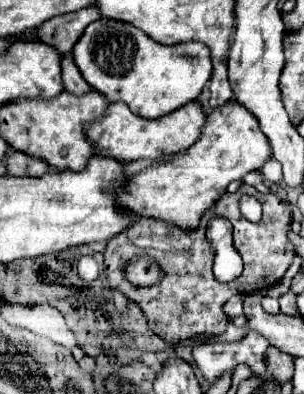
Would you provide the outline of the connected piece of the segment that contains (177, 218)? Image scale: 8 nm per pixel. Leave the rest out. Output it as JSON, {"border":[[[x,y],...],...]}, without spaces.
{"border":[[[231,102],[231,104],[225,104],[223,108],[215,108],[207,116],[201,128],[201,136],[191,148],[171,156],[169,162],[161,162],[157,166],[143,168],[127,176],[123,188],[115,190],[115,204],[119,204],[123,210],[127,210],[127,214],[133,214],[135,218],[165,220],[167,224],[173,224],[183,232],[197,230],[201,216],[219,200],[221,194],[225,194],[227,184],[233,180],[241,180],[245,174],[253,170],[261,170],[269,158],[271,158],[271,146],[265,134],[261,132],[257,118],[251,112],[245,112],[245,108],[239,102]]]}

